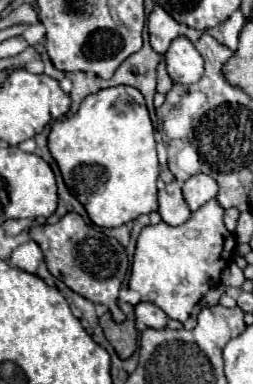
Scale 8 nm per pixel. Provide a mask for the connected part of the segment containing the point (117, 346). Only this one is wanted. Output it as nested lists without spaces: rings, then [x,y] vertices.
[[[104,313],[100,317],[100,327],[104,329],[106,339],[112,343],[112,347],[118,353],[120,359],[128,359],[136,351],[138,331],[134,329],[134,323],[132,321],[124,321],[124,323],[118,325],[110,317],[110,313]]]

